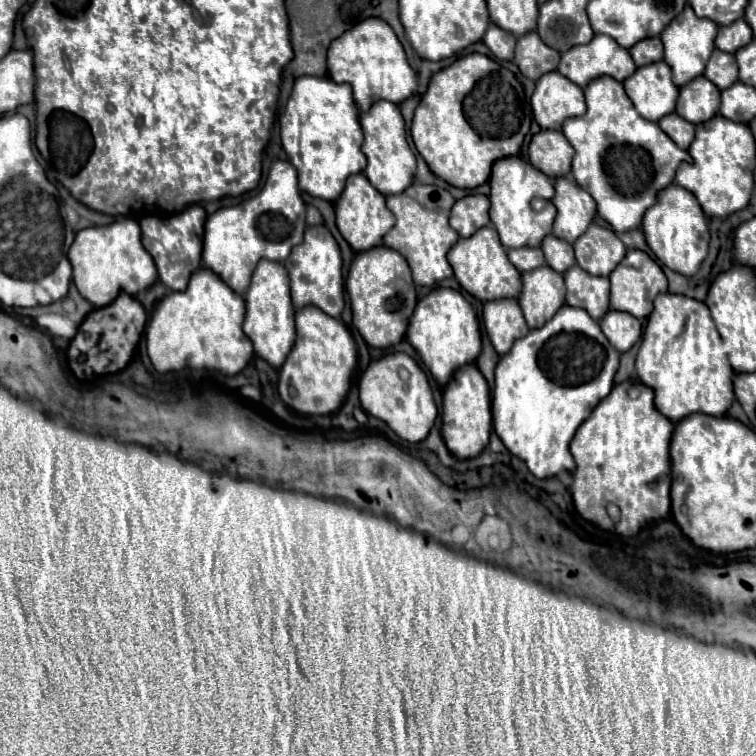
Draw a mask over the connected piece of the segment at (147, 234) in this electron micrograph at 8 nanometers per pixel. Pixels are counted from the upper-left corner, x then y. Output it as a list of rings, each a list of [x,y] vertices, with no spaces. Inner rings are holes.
[[[192,204],[186,210],[172,214],[168,218],[158,216],[146,216],[140,220],[142,228],[142,246],[148,250],[148,254],[154,258],[160,280],[170,290],[184,290],[192,272],[200,268],[200,254],[202,254],[202,236],[204,236],[204,222],[206,212],[200,204]]]

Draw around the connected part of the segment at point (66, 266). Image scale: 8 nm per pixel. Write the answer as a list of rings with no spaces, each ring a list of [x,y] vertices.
[[[60,260],[60,268],[56,268],[56,272],[52,272],[52,276],[48,276],[48,280],[46,280],[46,292],[50,296],[50,300],[46,300],[46,304],[66,298],[68,286],[70,286],[70,276],[72,276],[70,262]]]

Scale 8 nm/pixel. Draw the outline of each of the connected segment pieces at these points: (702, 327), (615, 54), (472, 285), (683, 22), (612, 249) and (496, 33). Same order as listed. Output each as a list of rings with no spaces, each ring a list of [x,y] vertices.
[[[660,294],[654,300],[654,312],[648,318],[636,356],[636,372],[640,382],[654,390],[658,412],[672,422],[680,422],[694,412],[724,416],[734,400],[734,370],[728,366],[728,356],[712,324],[708,306],[680,294]]]
[[[596,34],[592,42],[584,46],[570,48],[562,54],[558,64],[558,72],[580,88],[600,76],[612,76],[614,80],[624,82],[634,70],[636,64],[632,56],[628,56],[628,50],[620,48],[604,34]]]
[[[484,226],[474,236],[460,238],[450,248],[448,262],[454,270],[454,276],[460,282],[460,286],[480,302],[498,300],[498,298],[518,298],[518,294],[520,294],[520,288],[522,288],[520,272],[516,272],[514,264],[508,260],[506,250],[500,244],[498,232],[494,228]]]
[[[690,6],[684,8],[684,12],[672,20],[672,24],[662,32],[664,42],[664,60],[672,68],[672,82],[680,88],[694,80],[696,76],[704,74],[704,64],[708,62],[708,56],[714,50],[714,38],[716,38],[716,24],[712,20],[700,20]]]
[[[590,224],[588,232],[574,242],[576,264],[592,276],[610,276],[610,272],[626,256],[626,246],[620,238],[598,224]]]
[[[490,24],[484,34],[484,44],[490,48],[490,52],[498,60],[512,60],[514,58],[514,46],[516,38],[510,32],[504,32],[502,28],[496,28],[496,24]]]

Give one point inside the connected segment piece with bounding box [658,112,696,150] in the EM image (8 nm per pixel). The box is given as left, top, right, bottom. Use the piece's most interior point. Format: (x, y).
(682, 133)

